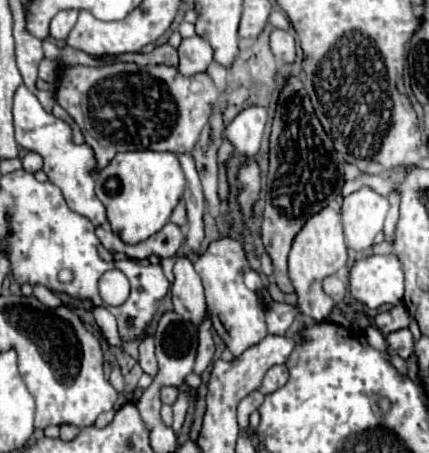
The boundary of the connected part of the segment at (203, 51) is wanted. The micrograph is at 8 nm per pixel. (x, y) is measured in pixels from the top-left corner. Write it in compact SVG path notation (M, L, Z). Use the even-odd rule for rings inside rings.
M202 36L184 38L182 44L178 46L178 54L180 54L178 70L184 76L204 72L208 68L208 64L214 60L214 50Z

